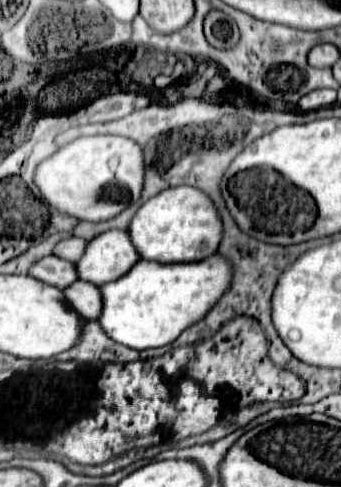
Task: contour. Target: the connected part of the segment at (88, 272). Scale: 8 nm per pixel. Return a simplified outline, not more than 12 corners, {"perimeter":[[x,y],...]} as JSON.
{"perimeter":[[127,231],[89,241],[77,263],[79,279],[105,285],[135,263]]}

